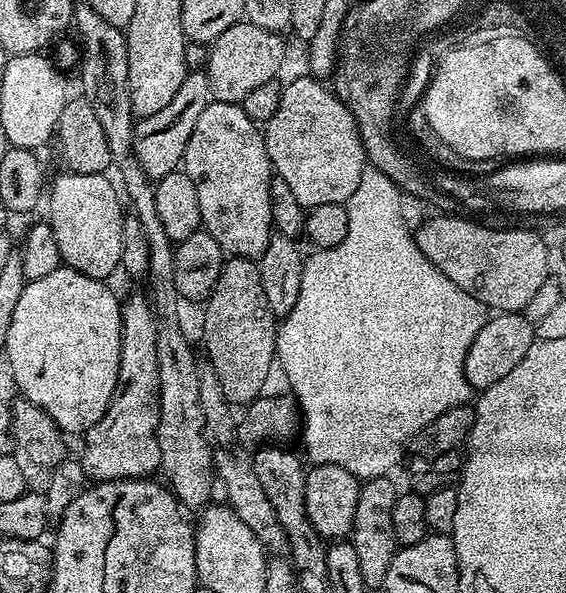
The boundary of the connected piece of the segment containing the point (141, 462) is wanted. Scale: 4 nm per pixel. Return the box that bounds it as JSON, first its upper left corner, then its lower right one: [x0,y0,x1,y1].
[80,293,160,482]

